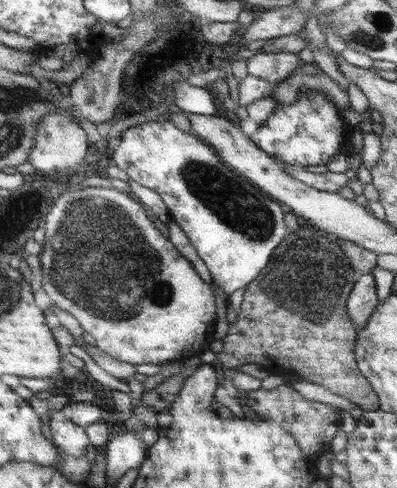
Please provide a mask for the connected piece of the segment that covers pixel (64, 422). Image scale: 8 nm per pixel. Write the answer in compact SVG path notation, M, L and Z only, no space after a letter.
M61 404L55 410L50 410L49 427L52 432L52 442L63 454L70 454L76 458L86 456L90 448L90 438L84 427L72 422L61 409Z

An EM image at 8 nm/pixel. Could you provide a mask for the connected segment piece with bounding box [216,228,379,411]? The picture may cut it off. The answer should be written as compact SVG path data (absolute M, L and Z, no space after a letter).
M298 228L298 230L287 234L275 252L276 254L272 254L272 262L268 262L268 270L264 270L264 274L260 274L260 278L258 278L256 282L252 282L252 286L246 288L246 292L244 292L244 302L242 302L242 308L240 308L238 318L234 324L229 325L226 336L221 340L222 350L219 356L216 357L216 360L218 360L217 365L223 369L228 368L228 370L234 370L238 369L242 364L258 364L262 369L271 374L282 374L282 376L298 374L298 376L302 376L302 378L308 380L308 382L326 386L333 394L341 398L346 398L346 400L352 402L354 405L360 406L364 411L378 410L379 398L375 394L375 388L371 386L371 383L368 382L368 379L358 367L358 359L355 357L355 342L358 340L358 331L356 330L354 320L351 318L351 314L347 310L347 297L350 296L351 290L359 278L359 274L354 270L354 266L350 266L349 259L344 255L344 252L342 252L342 248L340 248L336 242L332 242L326 232L310 230L310 228Z

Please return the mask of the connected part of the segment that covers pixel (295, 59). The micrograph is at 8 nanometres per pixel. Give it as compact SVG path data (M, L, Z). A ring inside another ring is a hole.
M262 52L248 58L246 62L248 75L276 83L282 82L289 74L302 70L302 64L305 64L297 54L287 52Z

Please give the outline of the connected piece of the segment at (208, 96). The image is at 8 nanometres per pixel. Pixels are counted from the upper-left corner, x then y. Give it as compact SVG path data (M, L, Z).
M183 79L172 86L171 93L174 95L176 106L188 113L220 116L220 109L213 99L214 96L204 87L191 85Z

